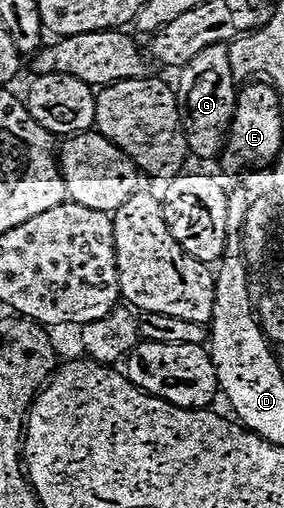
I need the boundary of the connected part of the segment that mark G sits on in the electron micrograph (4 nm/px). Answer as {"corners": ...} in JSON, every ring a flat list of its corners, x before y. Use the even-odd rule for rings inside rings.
{"corners":[[211,44,204,50,198,50,190,62,179,69,177,80,174,80,176,105,180,107,180,124,184,128,184,137,188,151,193,157,201,156,208,160,219,157,228,134,228,123,232,120,236,93,237,77,232,75,228,44]]}

